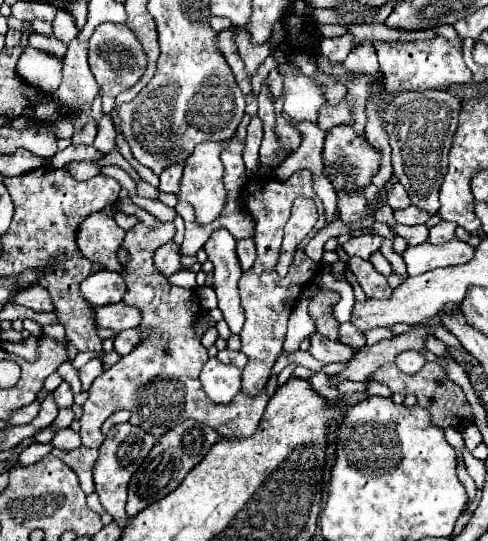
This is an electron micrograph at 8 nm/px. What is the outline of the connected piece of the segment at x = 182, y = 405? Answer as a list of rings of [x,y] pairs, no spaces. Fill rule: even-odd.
[[[138,222],[132,230],[126,232],[122,248],[128,250],[130,260],[128,264],[124,264],[126,272],[122,274],[128,286],[124,304],[142,310],[140,326],[144,330],[150,328],[150,336],[138,348],[134,348],[134,352],[130,352],[102,376],[98,376],[88,390],[90,398],[82,408],[84,416],[80,420],[78,432],[82,438],[82,446],[86,448],[100,448],[100,444],[104,442],[102,424],[112,412],[118,410],[128,410],[132,414],[128,422],[132,426],[140,426],[154,438],[164,436],[170,428],[182,424],[188,418],[214,428],[222,438],[252,436],[270,400],[266,392],[262,392],[260,396],[246,396],[242,391],[227,405],[214,404],[210,402],[210,398],[206,398],[198,376],[208,360],[208,350],[200,344],[200,336],[196,334],[194,326],[200,320],[208,320],[212,324],[212,318],[208,312],[202,310],[198,294],[194,290],[172,286],[152,262],[156,248],[170,242],[174,232],[174,222],[158,224],[154,228]]]

